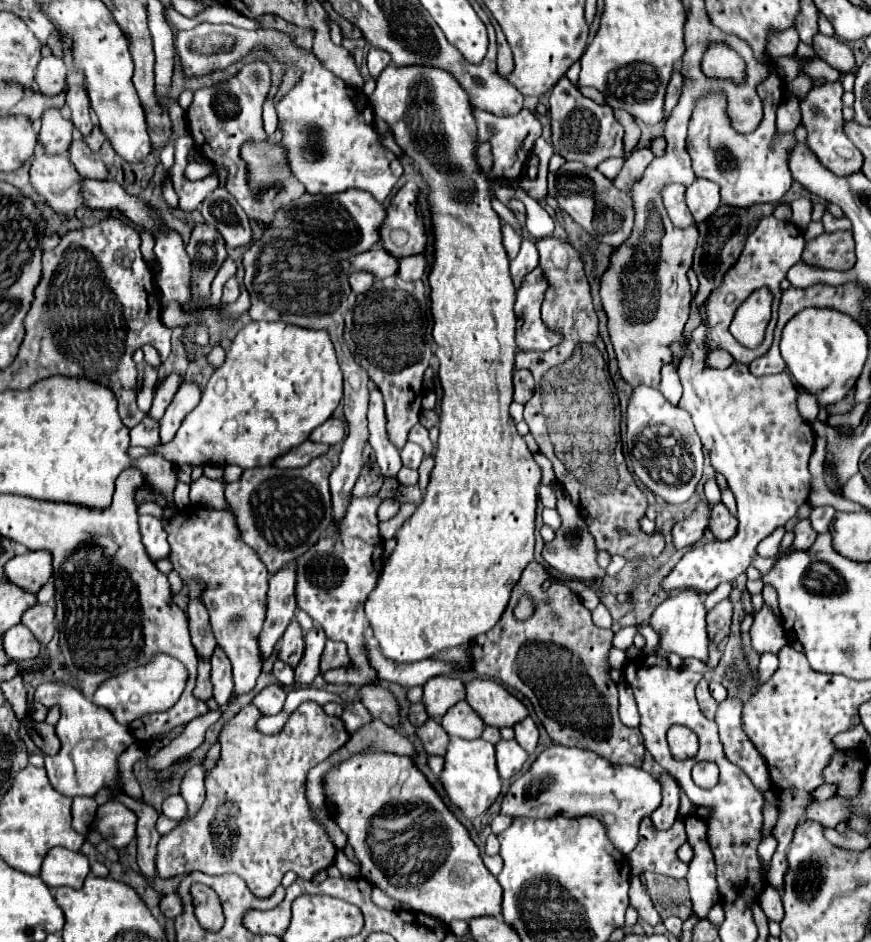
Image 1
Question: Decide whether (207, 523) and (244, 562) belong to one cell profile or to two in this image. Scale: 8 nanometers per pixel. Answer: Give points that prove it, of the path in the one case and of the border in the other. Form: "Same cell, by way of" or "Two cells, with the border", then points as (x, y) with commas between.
Same cell, by way of (226, 539)

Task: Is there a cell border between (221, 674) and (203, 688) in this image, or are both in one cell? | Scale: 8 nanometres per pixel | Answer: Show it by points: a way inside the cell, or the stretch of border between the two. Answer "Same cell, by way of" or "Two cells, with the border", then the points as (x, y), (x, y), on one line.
Two cells, with the border (210, 661), (212, 666), (212, 670), (210, 671), (210, 681), (212, 682), (212, 687), (214, 688), (213, 697)

